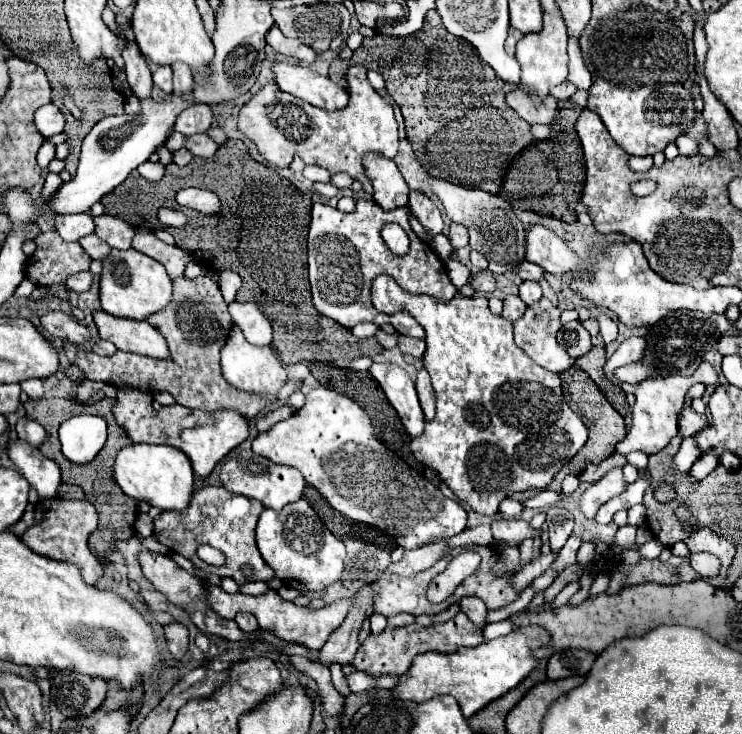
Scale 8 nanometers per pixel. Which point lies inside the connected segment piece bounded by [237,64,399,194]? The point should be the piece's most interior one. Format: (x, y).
(282, 126)

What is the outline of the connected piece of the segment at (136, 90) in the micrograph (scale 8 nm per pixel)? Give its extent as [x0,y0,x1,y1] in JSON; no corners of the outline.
[119,32,153,98]

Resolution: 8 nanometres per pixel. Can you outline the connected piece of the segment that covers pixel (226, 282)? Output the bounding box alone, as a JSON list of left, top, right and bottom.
[219,270,241,304]

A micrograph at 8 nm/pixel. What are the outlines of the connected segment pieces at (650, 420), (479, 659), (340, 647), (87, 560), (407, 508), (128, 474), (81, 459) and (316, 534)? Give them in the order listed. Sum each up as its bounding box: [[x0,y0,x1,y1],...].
[[617,362,717,454],[391,626,549,718],[317,584,373,664],[21,498,103,586],[253,386,465,550],[115,444,195,510],[61,416,107,464],[257,498,345,592]]

